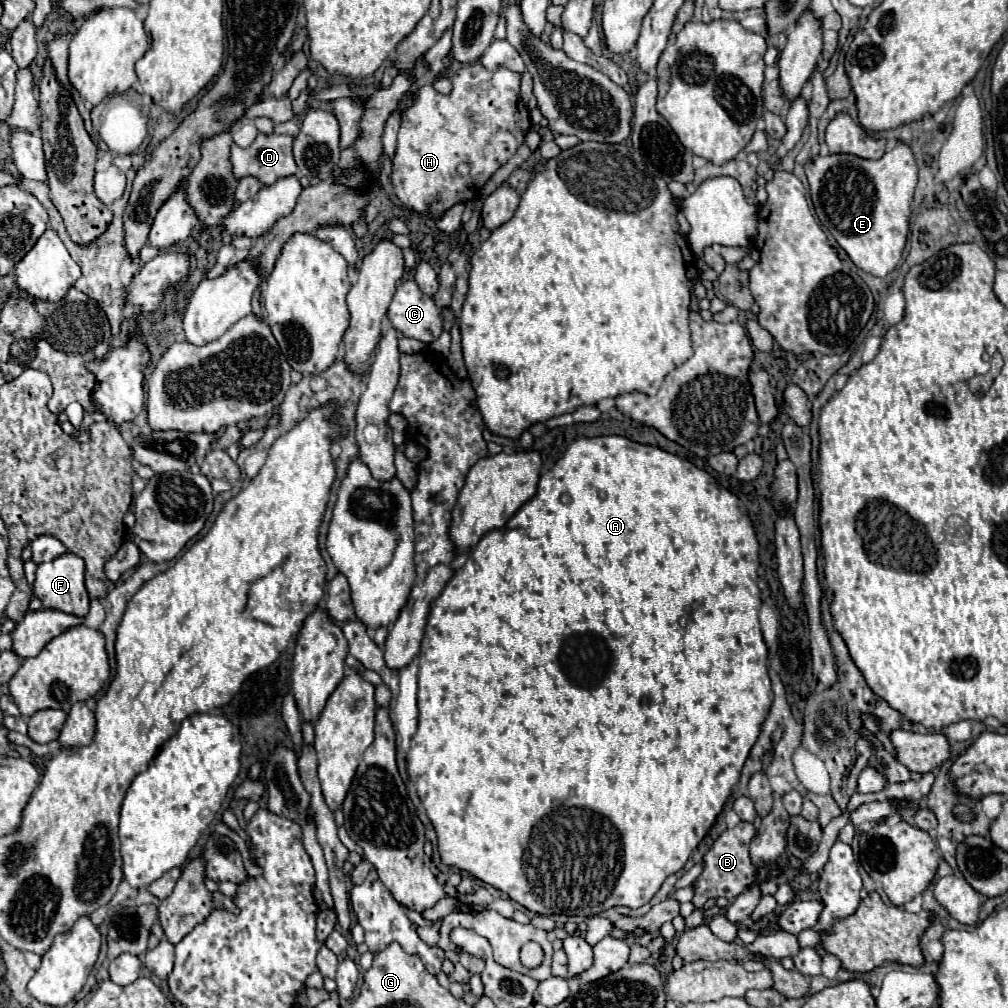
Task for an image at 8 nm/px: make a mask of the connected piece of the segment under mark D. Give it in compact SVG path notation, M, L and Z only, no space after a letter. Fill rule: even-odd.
M258 134L248 148L232 146L234 176L256 176L266 186L284 176L294 176L298 168L292 156L292 140L292 136Z

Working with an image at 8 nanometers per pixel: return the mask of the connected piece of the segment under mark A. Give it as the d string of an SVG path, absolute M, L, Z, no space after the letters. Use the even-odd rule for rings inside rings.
M596 436L596 438L578 438L574 440L564 456L554 464L552 470L548 470L540 482L538 482L538 492L532 500L528 500L516 514L510 518L510 522L502 530L492 530L488 532L476 546L470 550L468 562L456 570L454 578L446 584L442 594L434 600L426 624L426 634L422 640L422 650L418 654L418 730L412 736L412 746L410 746L410 764L408 764L408 774L416 784L418 796L422 800L422 806L426 808L426 814L430 822L434 824L434 830L438 834L438 852L442 862L448 866L456 866L460 870L470 872L472 876L480 878L482 882L498 888L500 892L508 894L514 902L522 904L524 908L542 914L542 916L552 916L552 914L564 914L564 916L596 916L612 906L630 906L630 908L640 908L650 902L650 898L660 890L662 882L670 876L676 874L678 870L684 868L688 862L690 854L694 848L700 844L700 840L706 836L710 826L714 824L716 816L722 812L722 806L726 798L730 796L732 786L738 782L742 766L748 758L750 748L754 746L760 726L764 718L768 716L768 710L774 700L774 692L770 686L768 678L768 648L764 644L762 632L760 632L760 622L758 622L758 612L760 612L760 590L756 586L758 580L758 540L756 532L752 528L752 520L748 516L748 510L740 502L738 496L734 496L730 490L718 486L712 474L706 470L696 468L692 462L670 454L662 448L656 446L646 446L646 444L634 444L624 436ZM642 698L650 700L650 706L642 706Z

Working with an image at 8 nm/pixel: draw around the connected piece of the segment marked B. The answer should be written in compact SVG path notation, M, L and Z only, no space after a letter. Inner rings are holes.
M740 822L736 828L724 830L716 838L716 842L712 844L712 848L704 854L702 876L698 876L694 880L694 884L692 884L694 886L692 904L696 908L702 908L708 898L716 900L720 896L726 896L732 902L740 894L748 892L752 884L756 884L756 880L758 880L758 868L752 864L750 852L748 852L752 838L754 838L754 824L750 824L750 822Z

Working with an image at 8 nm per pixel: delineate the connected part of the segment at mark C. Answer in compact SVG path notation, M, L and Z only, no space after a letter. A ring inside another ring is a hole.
M414 280L400 282L388 308L392 326L408 338L434 342L442 334L442 314L434 298L424 294Z

